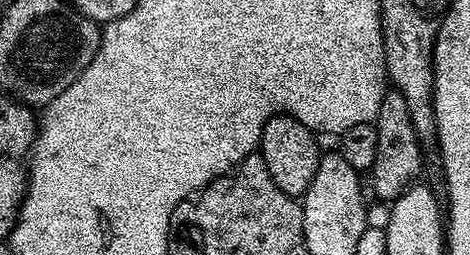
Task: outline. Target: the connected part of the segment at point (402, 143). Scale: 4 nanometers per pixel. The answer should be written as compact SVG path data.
M388 89L385 98L382 99L374 125L377 130L377 158L373 158L369 179L381 199L394 202L406 188L410 188L420 179L424 145L417 130L413 130L413 118L409 118L405 98L395 89Z

